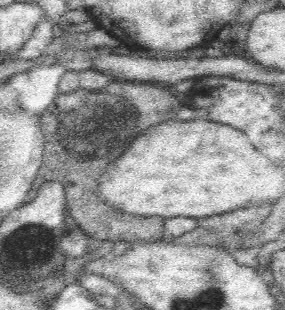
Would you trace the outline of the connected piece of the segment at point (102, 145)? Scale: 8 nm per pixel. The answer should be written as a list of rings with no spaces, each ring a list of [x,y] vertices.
[[[110,81],[108,87],[104,87],[102,91],[86,91],[86,89],[76,89],[74,93],[68,95],[58,95],[56,101],[52,103],[52,107],[48,107],[48,111],[40,113],[40,127],[46,139],[44,145],[44,163],[38,171],[38,181],[32,185],[26,203],[34,201],[38,197],[38,189],[48,183],[48,181],[58,181],[64,185],[66,189],[66,209],[70,213],[70,221],[72,227],[76,225],[78,229],[82,229],[82,233],[86,233],[90,239],[98,239],[98,241],[114,241],[120,247],[124,245],[132,245],[136,241],[156,241],[156,239],[164,239],[164,219],[144,219],[144,217],[136,217],[136,215],[126,215],[124,211],[116,211],[112,207],[108,207],[108,203],[104,203],[104,199],[100,199],[98,195],[98,183],[100,177],[104,175],[104,171],[128,149],[128,143],[132,143],[132,139],[136,139],[138,135],[142,135],[144,131],[148,131],[150,127],[156,127],[158,123],[170,121],[170,119],[178,119],[178,113],[182,111],[184,103],[176,97],[174,89],[162,87],[162,85],[154,85],[154,83],[126,83],[126,81]]]

